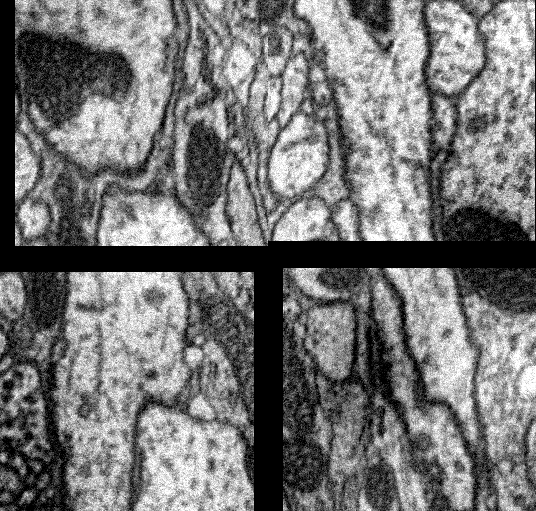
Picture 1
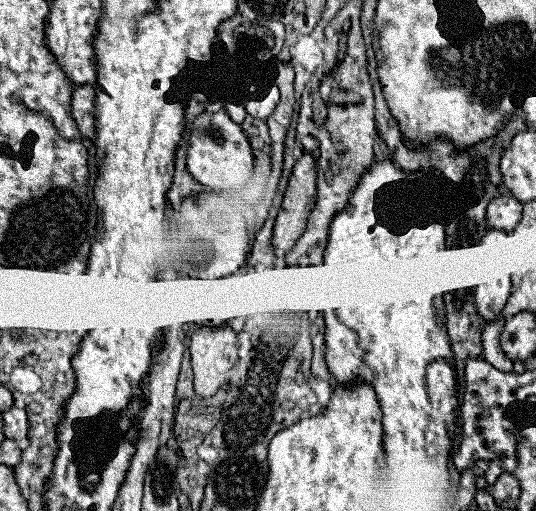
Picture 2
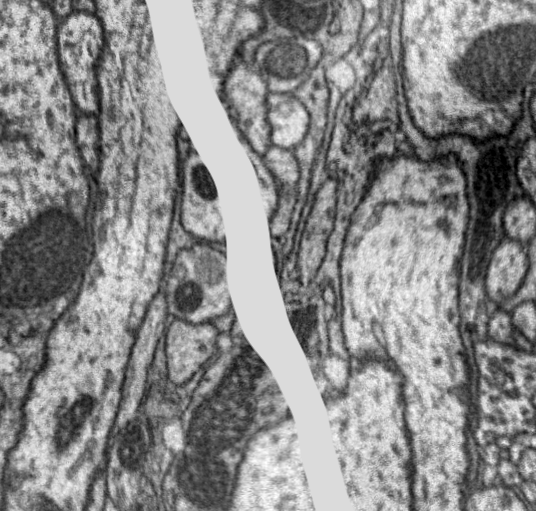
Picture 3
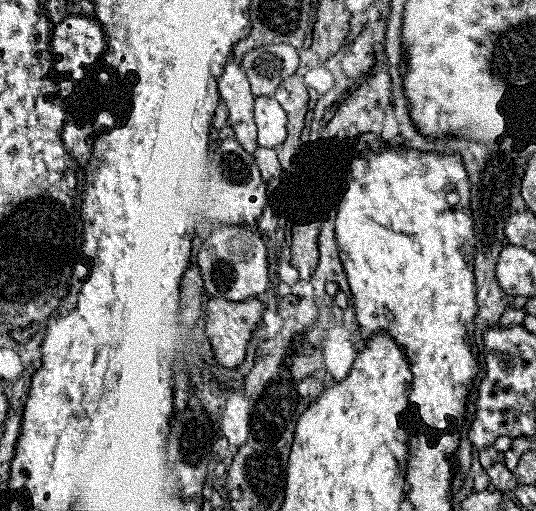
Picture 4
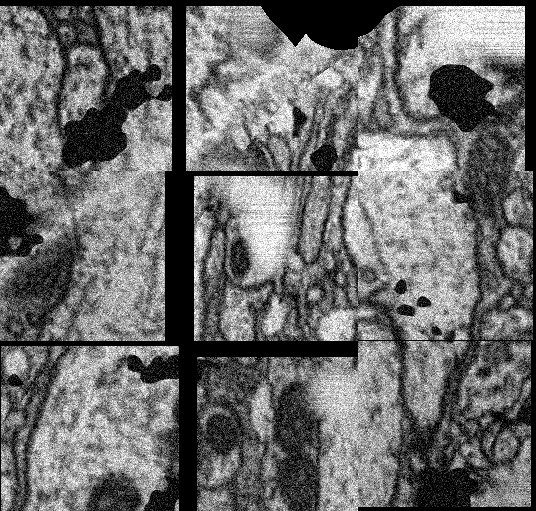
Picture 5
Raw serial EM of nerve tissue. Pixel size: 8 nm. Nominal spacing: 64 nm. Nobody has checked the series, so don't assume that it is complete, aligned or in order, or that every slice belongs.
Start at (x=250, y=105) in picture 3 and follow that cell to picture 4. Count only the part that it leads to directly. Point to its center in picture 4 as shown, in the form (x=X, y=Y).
(x=234, y=84)

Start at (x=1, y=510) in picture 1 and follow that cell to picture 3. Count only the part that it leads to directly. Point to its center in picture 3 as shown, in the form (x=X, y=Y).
(x=533, y=491)

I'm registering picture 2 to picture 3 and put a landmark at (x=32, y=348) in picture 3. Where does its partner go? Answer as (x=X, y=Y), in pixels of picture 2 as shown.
(x=53, y=367)

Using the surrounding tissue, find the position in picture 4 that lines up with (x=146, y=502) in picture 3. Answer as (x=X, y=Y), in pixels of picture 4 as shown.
(x=211, y=501)

